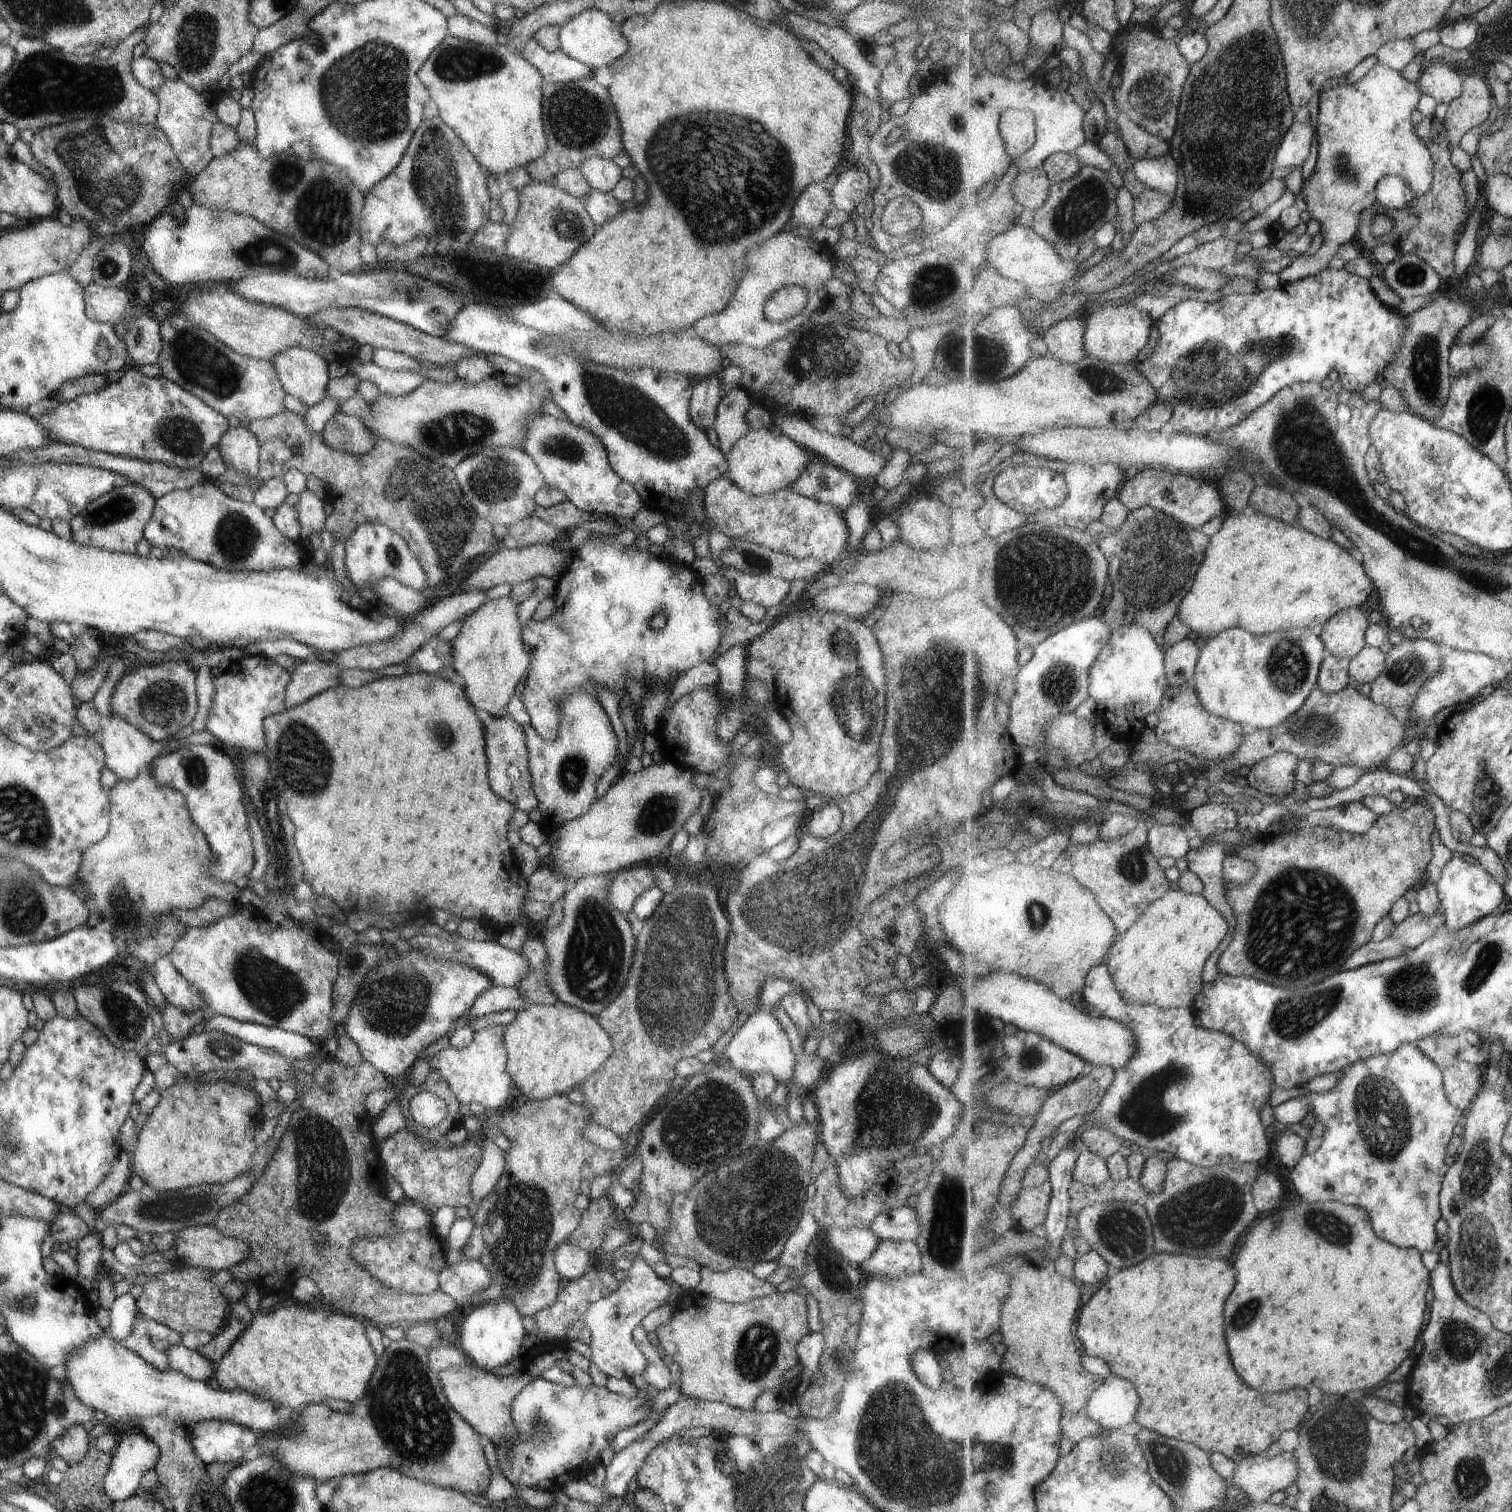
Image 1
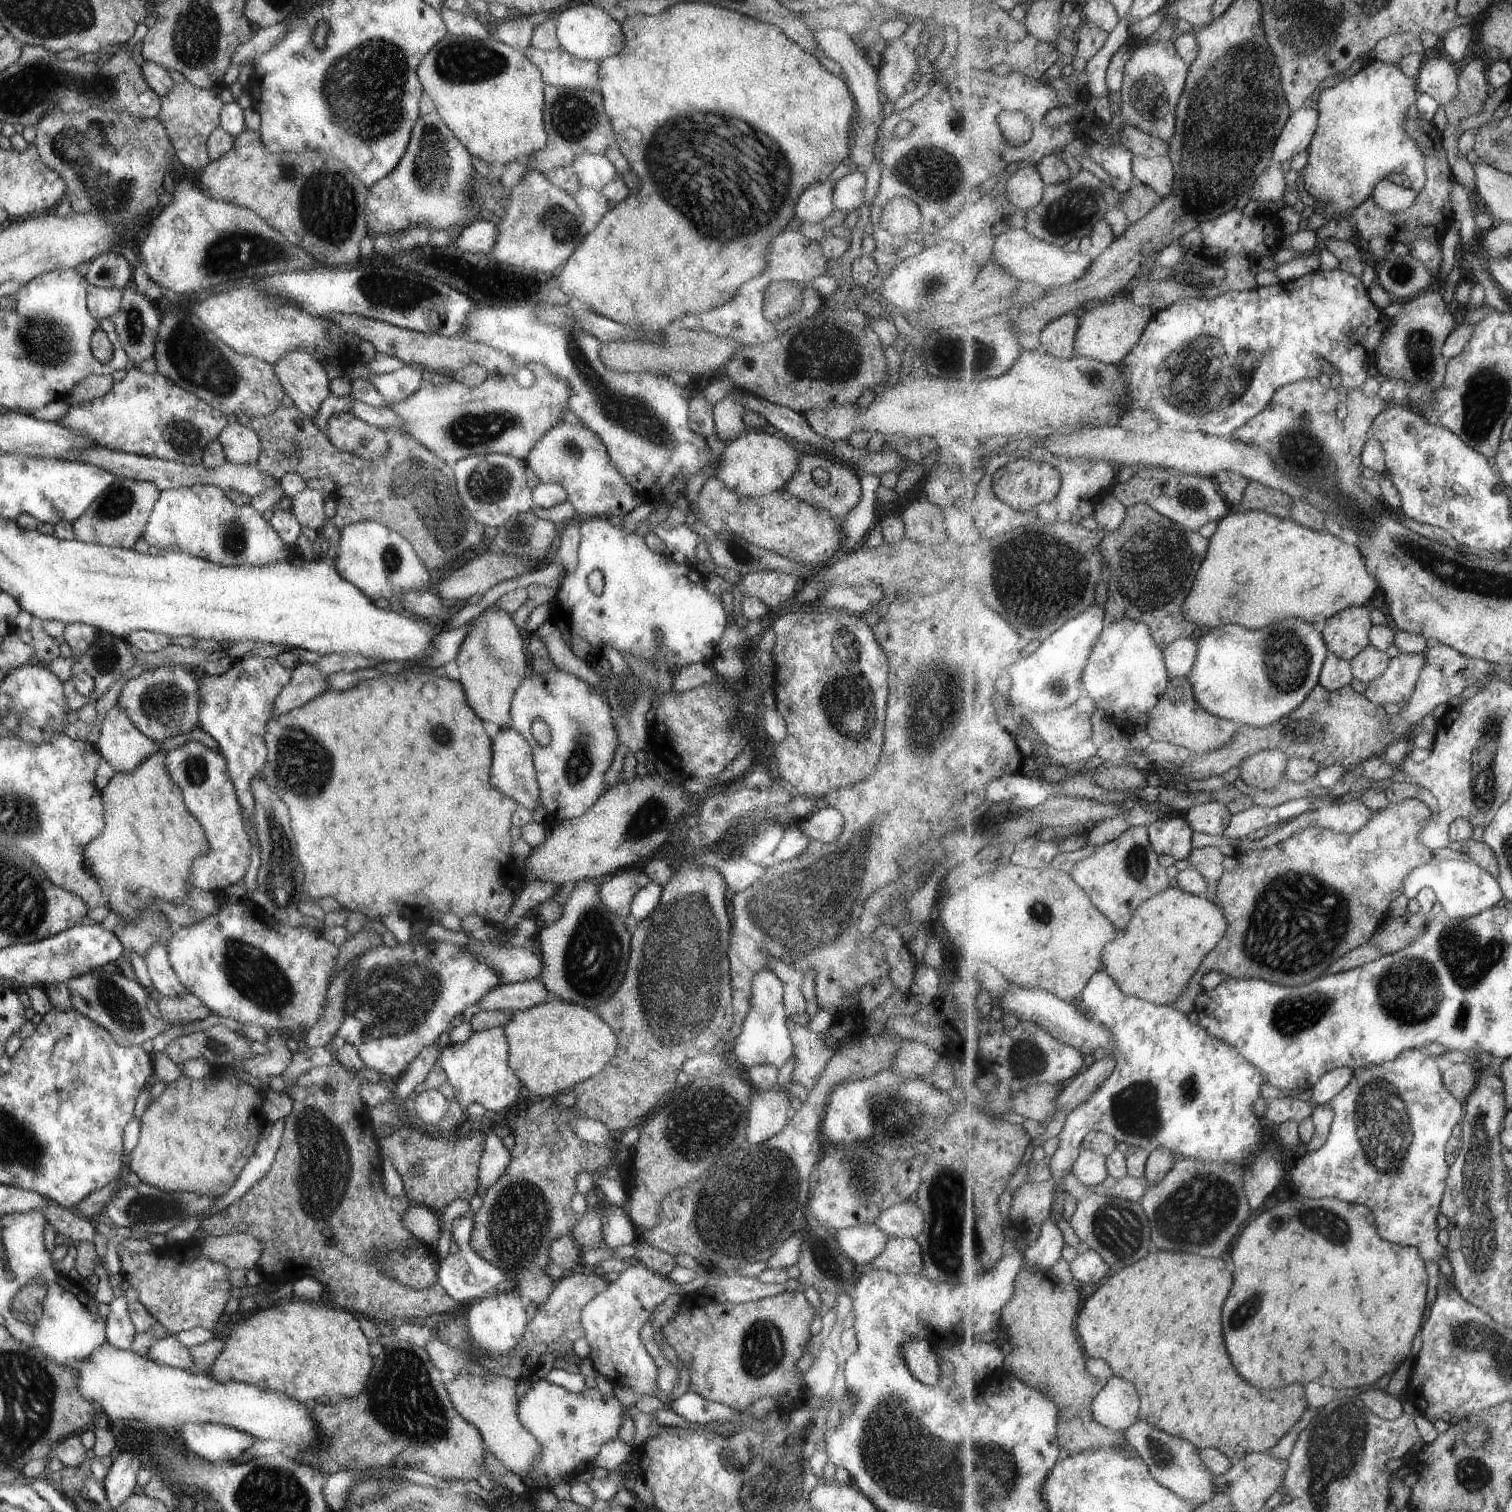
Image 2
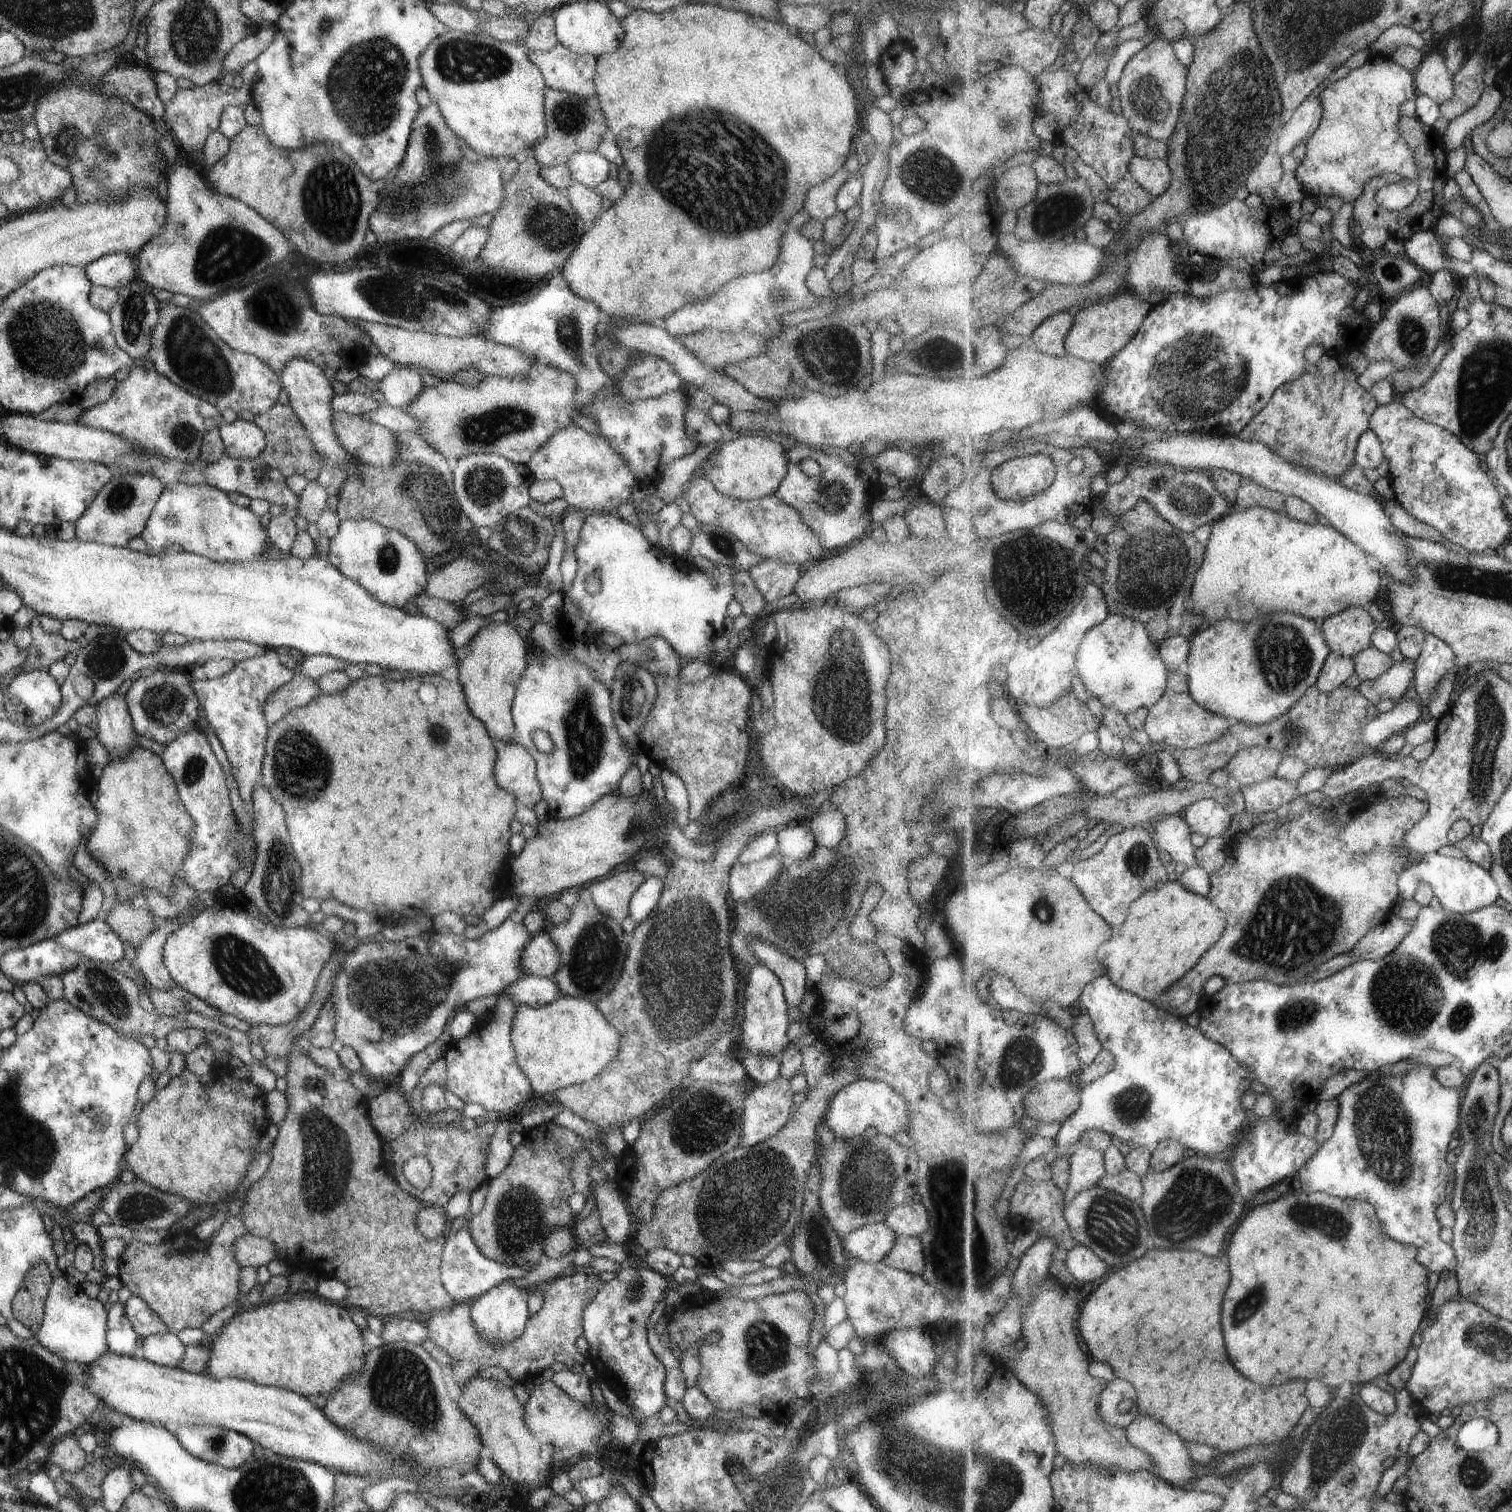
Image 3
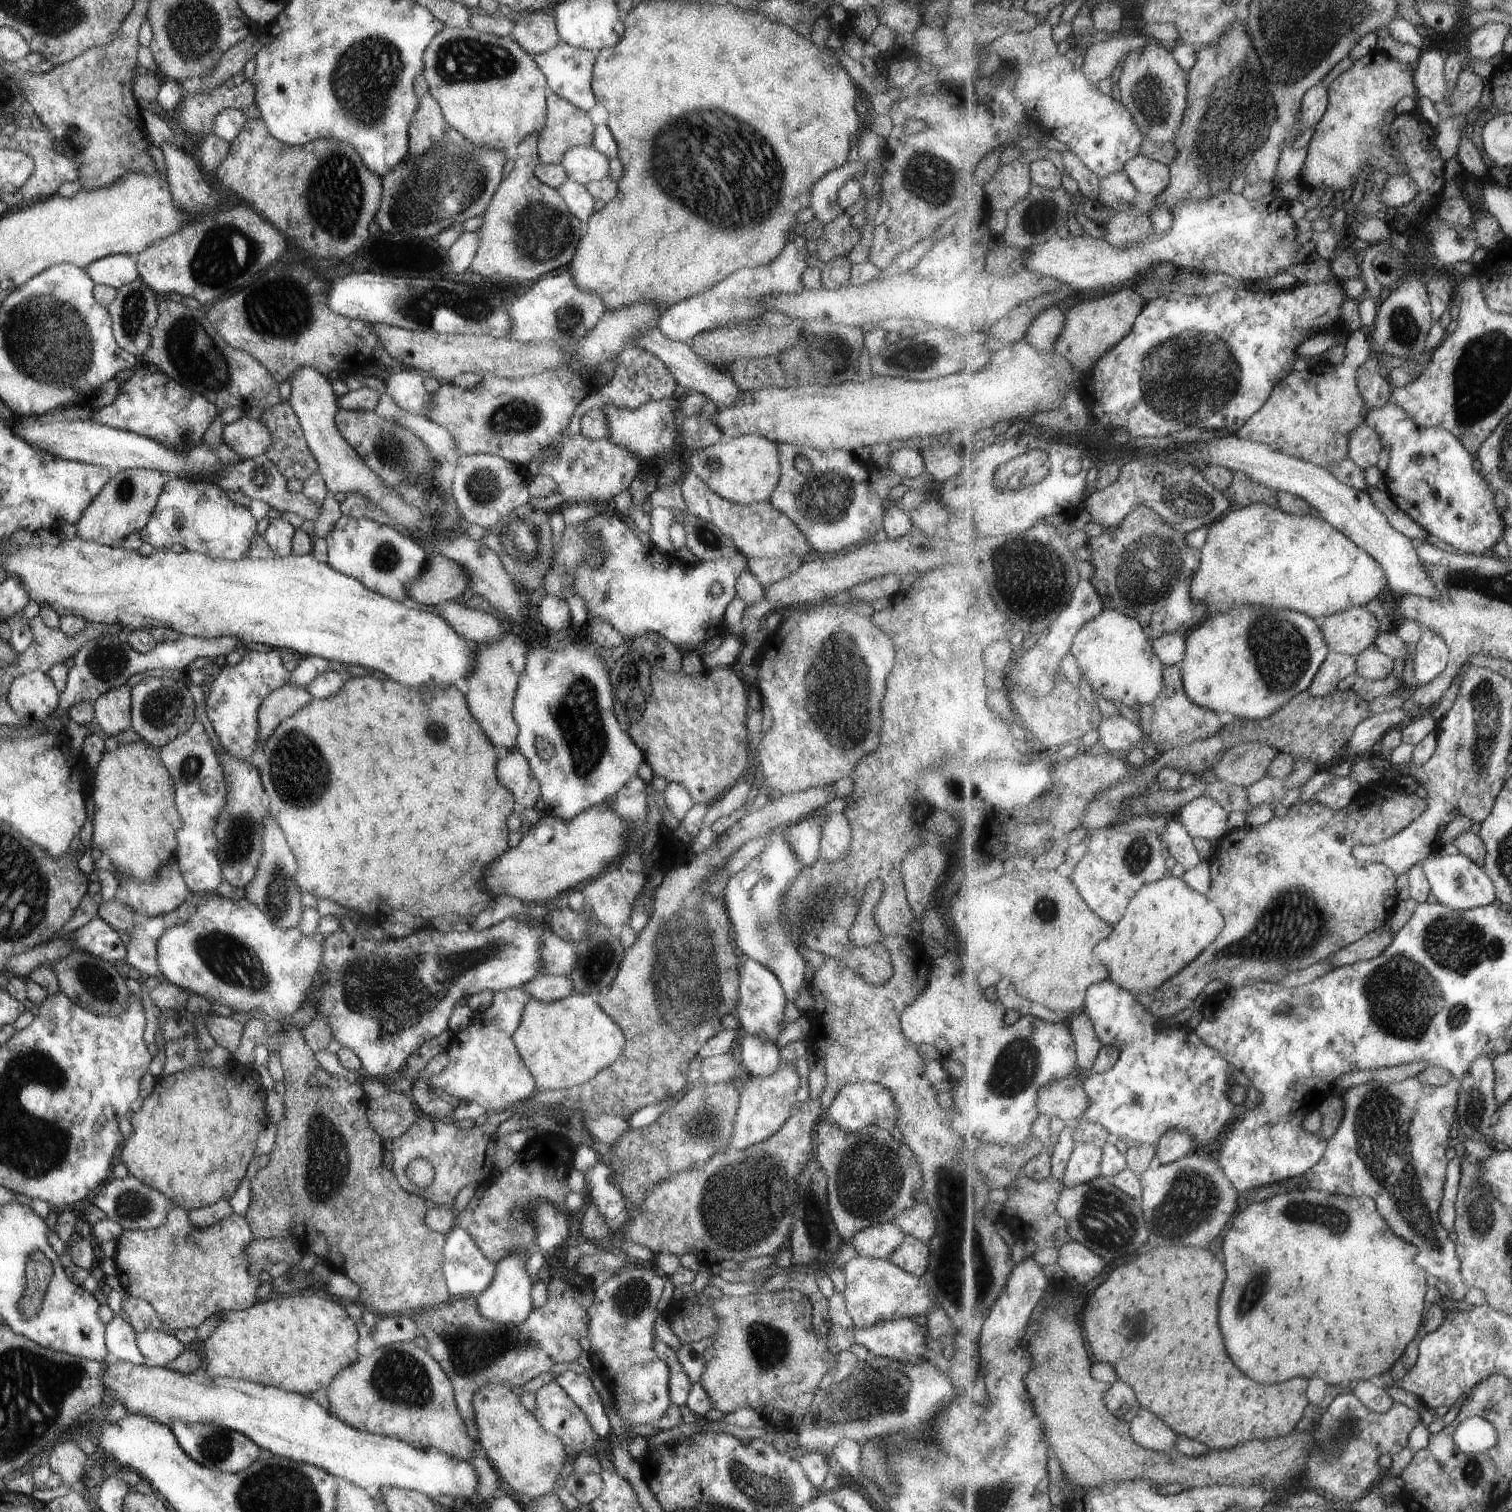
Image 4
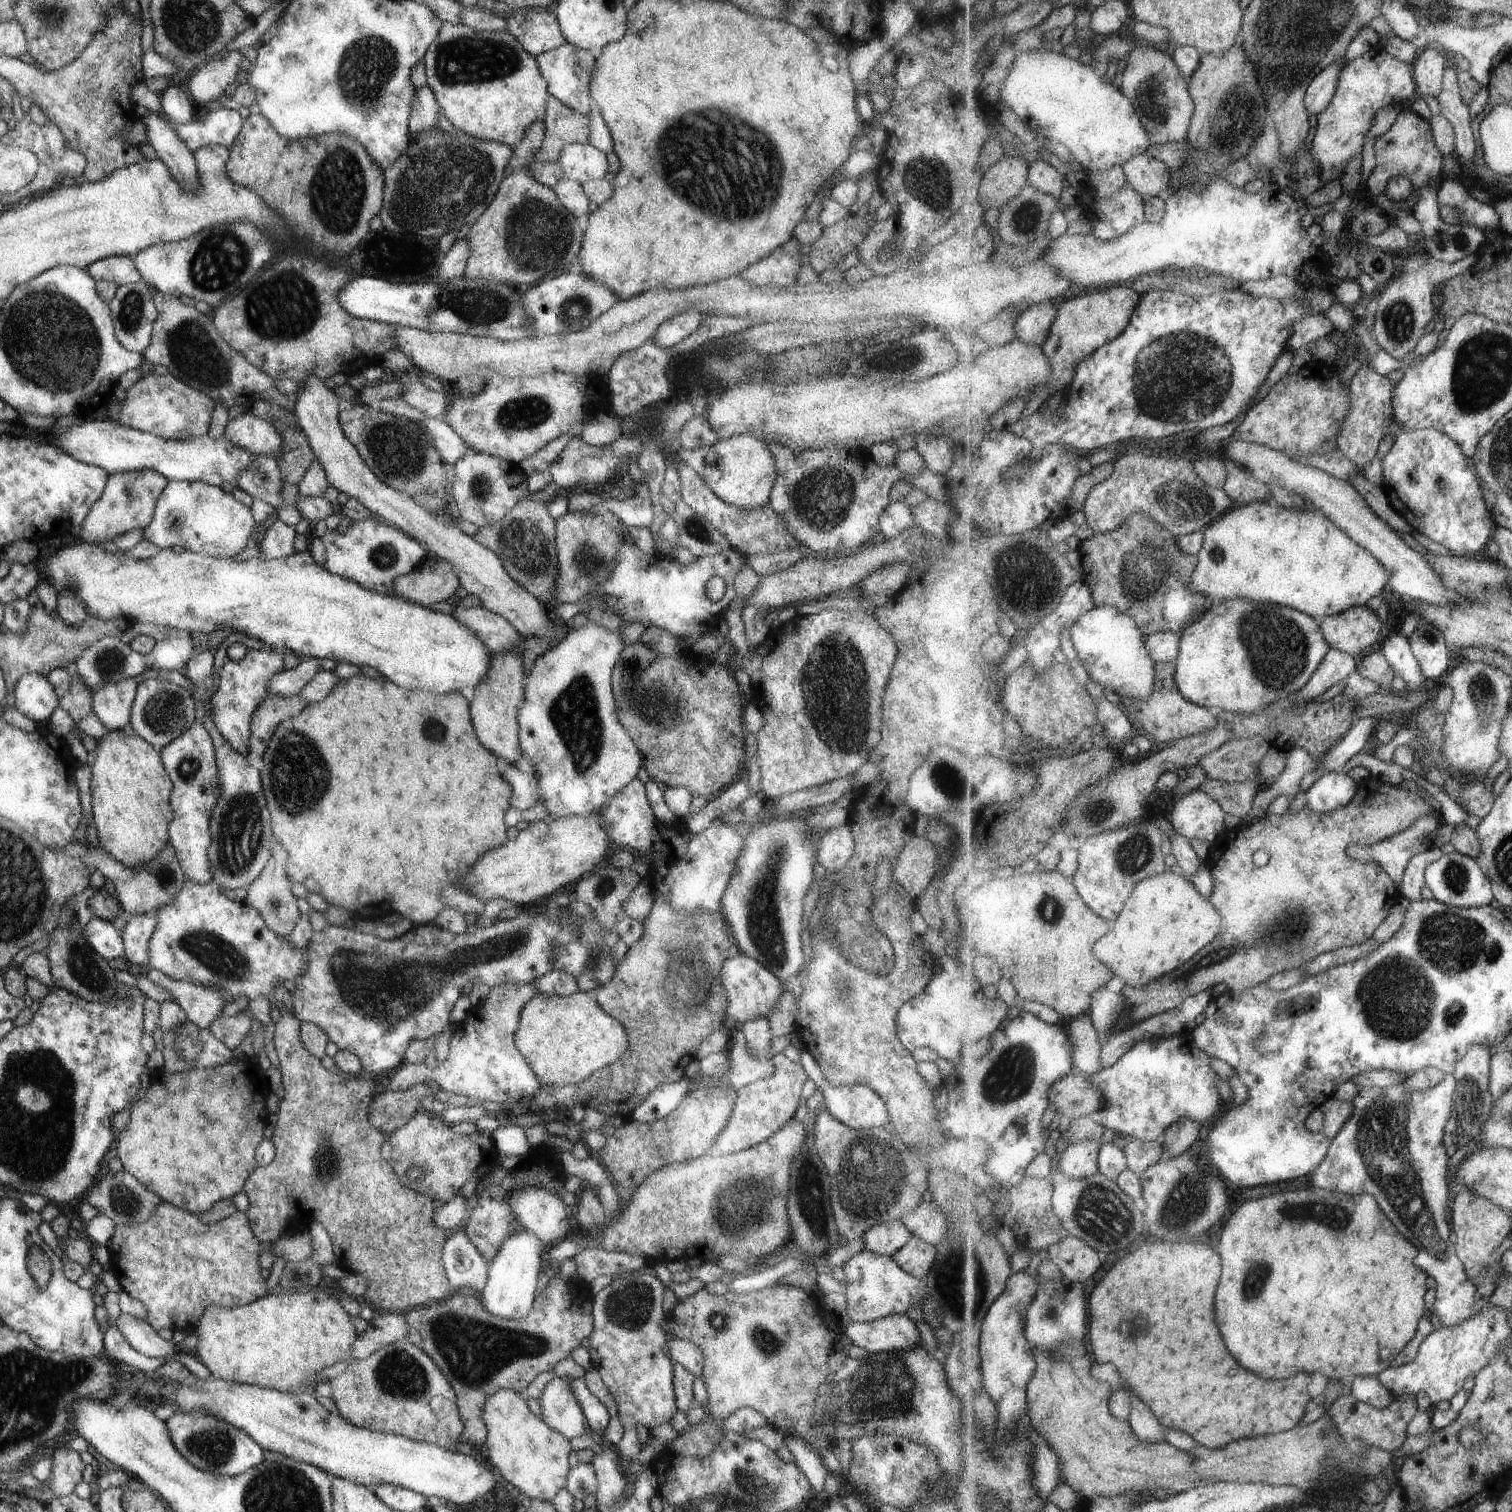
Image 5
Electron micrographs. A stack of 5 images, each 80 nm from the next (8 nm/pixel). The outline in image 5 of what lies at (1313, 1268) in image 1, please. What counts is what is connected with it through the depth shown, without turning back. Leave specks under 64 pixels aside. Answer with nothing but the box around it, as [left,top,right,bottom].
[1217,1188,1427,1380]

